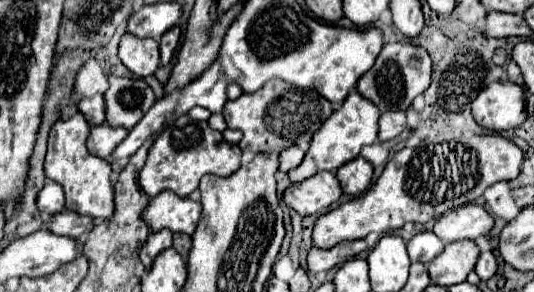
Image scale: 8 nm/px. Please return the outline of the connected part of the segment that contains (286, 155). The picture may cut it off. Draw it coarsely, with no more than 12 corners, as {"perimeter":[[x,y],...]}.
{"perimeter":[[299,146],[283,150],[279,156],[279,172],[301,164],[305,152]]}

